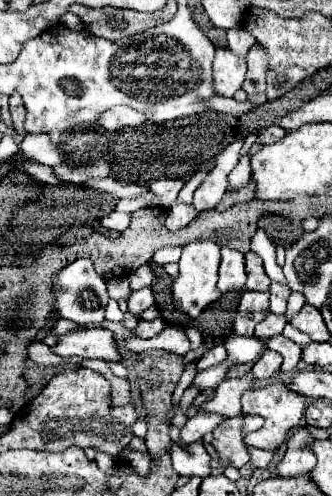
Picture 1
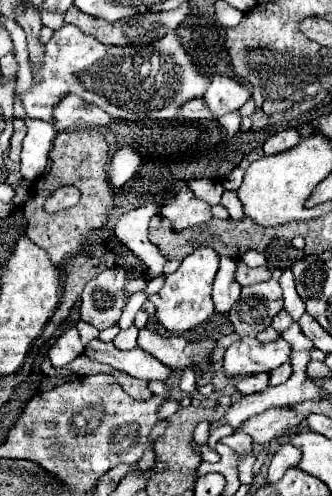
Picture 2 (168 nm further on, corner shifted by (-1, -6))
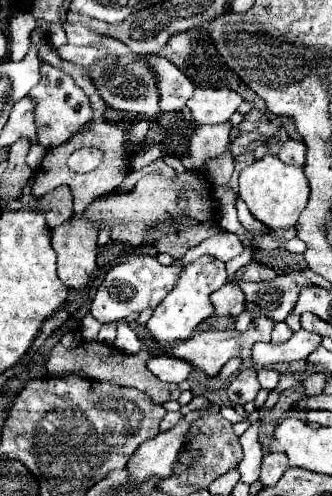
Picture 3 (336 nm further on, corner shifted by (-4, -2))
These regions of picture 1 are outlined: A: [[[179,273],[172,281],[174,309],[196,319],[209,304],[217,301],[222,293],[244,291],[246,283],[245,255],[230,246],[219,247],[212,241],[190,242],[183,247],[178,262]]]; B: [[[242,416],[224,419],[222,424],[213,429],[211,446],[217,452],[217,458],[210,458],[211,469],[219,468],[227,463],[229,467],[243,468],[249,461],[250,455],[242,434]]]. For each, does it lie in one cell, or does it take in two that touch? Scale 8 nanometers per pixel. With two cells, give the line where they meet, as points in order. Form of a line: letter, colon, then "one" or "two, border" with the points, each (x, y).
A: two, border (220, 247), (221, 256), (217, 270), (217, 287), (222, 292)
B: one

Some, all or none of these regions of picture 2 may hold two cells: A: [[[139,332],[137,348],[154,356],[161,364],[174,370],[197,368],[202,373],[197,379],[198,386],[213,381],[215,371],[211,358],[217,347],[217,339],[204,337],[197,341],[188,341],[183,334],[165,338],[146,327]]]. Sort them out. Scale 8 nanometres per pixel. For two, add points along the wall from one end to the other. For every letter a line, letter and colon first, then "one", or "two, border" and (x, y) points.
A: one

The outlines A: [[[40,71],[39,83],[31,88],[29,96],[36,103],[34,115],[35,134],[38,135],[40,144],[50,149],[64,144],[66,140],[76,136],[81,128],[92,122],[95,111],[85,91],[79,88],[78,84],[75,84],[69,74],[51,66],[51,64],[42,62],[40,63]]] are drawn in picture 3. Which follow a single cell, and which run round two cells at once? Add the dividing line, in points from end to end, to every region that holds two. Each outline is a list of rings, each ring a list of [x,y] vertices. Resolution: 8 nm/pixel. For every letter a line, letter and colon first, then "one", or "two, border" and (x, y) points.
A: one

